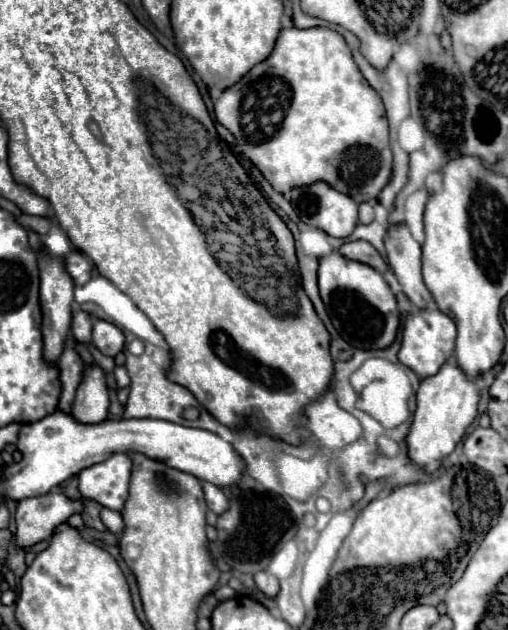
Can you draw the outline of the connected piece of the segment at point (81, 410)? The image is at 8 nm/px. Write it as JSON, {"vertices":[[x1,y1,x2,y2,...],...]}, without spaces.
{"vertices":[[99,365,87,367,83,371,83,381,77,389,73,407,71,407,71,417,79,423,95,425,107,419,109,411,109,397,107,397,107,385,105,385,105,375]]}

